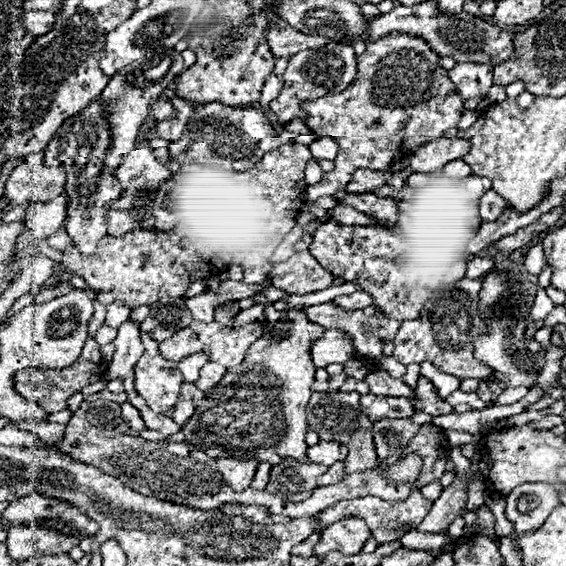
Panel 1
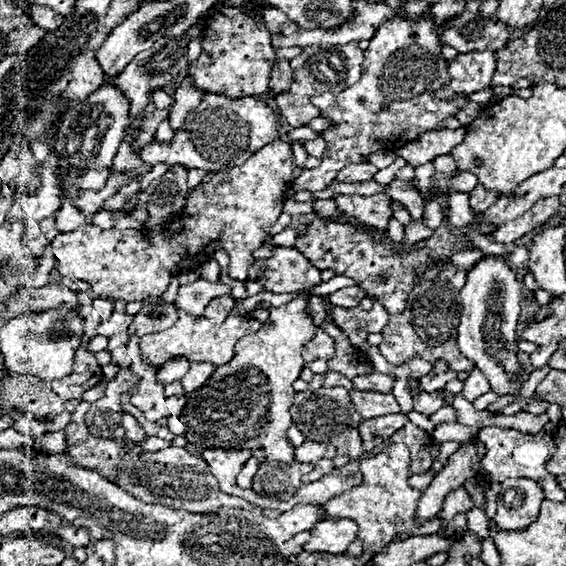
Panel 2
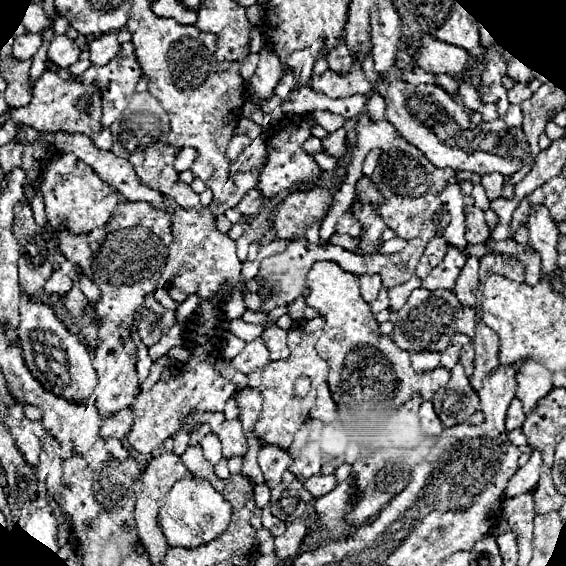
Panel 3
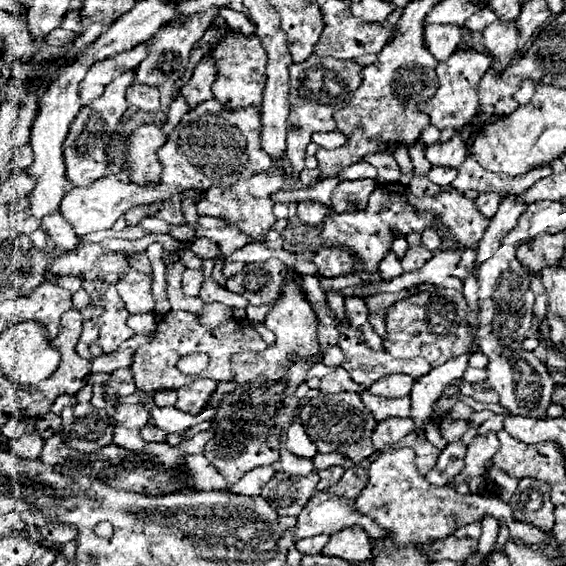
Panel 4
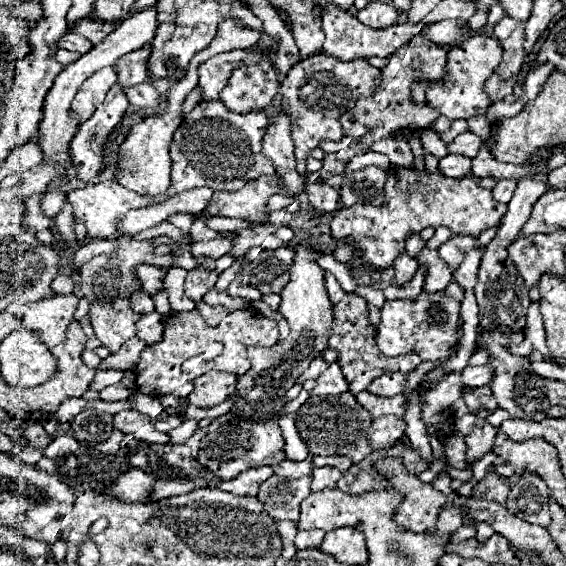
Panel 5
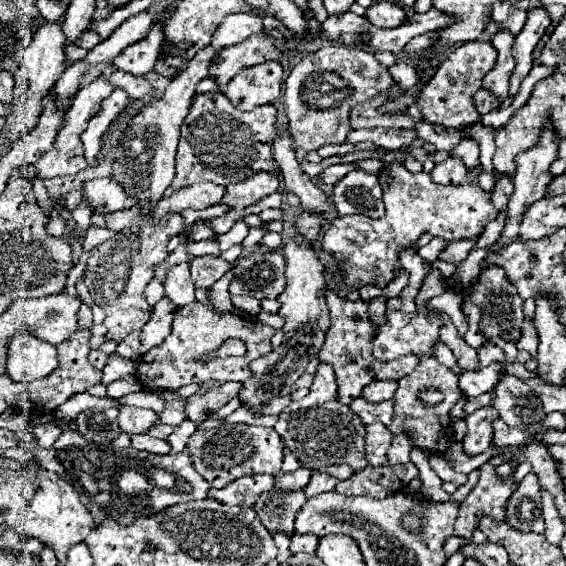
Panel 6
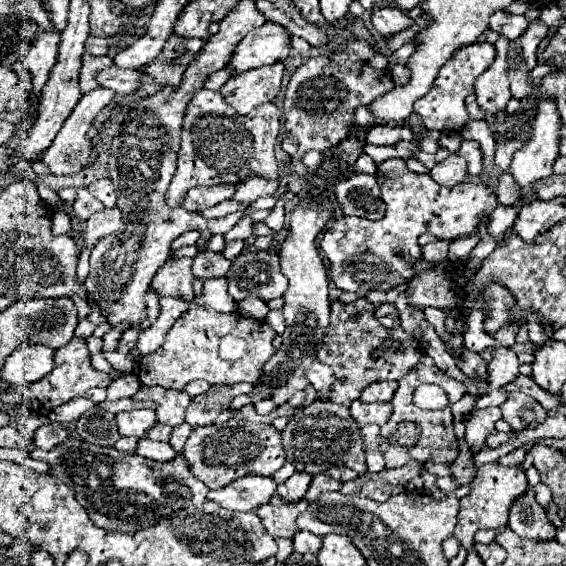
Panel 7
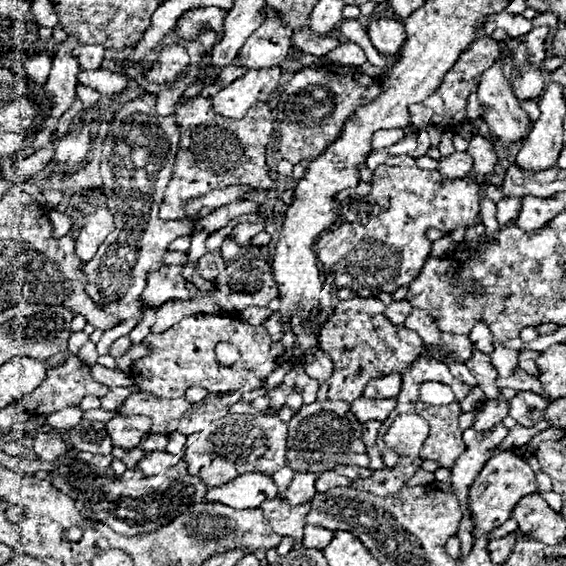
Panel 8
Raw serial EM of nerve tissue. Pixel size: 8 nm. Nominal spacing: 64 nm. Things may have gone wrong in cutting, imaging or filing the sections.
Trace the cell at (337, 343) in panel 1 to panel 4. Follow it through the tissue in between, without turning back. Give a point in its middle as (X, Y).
(335, 356)

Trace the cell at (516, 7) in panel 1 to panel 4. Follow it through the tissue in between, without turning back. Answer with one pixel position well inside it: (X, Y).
(500, 37)

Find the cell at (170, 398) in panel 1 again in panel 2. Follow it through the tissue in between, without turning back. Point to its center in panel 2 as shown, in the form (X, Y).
(150, 397)

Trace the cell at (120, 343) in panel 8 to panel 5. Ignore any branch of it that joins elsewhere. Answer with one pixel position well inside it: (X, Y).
(126, 360)

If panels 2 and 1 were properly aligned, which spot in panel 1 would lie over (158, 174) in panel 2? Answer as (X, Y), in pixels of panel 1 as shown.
(171, 179)

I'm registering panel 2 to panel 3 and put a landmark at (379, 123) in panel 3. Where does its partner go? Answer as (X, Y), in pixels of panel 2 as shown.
(459, 264)

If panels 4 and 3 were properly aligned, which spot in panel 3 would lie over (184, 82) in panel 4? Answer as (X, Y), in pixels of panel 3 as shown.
(61, 243)

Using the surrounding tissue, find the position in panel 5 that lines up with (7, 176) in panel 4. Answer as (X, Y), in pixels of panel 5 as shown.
(11, 178)

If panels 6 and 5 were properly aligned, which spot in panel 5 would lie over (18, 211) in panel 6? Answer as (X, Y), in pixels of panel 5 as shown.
(13, 217)

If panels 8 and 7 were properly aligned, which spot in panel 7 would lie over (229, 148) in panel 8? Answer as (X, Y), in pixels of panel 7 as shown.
(233, 143)

